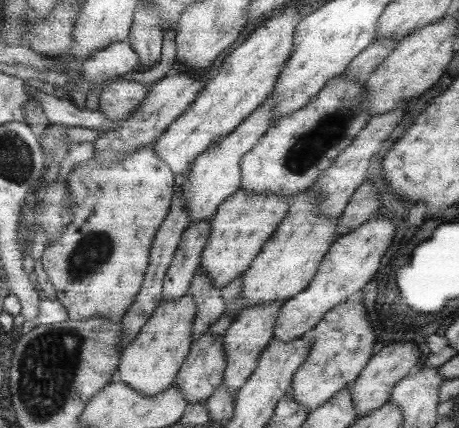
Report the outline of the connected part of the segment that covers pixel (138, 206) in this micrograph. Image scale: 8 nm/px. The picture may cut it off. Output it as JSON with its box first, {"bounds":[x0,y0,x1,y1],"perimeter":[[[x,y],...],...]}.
{"bounds":[42,141,176,322],"perimeter":[[[156,141],[126,154],[122,160],[116,160],[116,164],[100,164],[96,158],[90,158],[70,170],[65,188],[71,197],[72,220],[62,230],[60,238],[46,246],[42,257],[57,292],[55,297],[66,306],[68,319],[104,318],[118,322],[127,314],[151,266],[152,243],[171,213],[176,194],[174,176],[171,166],[156,153]]]}

